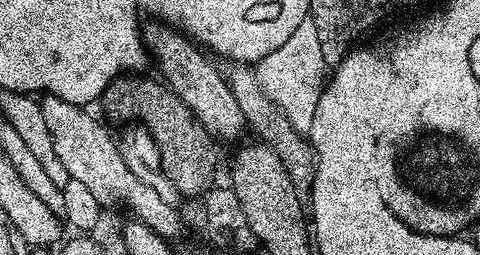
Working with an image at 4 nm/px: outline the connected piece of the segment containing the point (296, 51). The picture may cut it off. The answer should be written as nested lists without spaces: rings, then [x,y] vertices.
[[[311,18],[299,22],[295,34],[291,34],[291,38],[287,38],[287,42],[283,42],[283,46],[279,46],[279,50],[271,50],[271,54],[267,54],[267,58],[257,61],[255,71],[263,94],[287,116],[295,130],[308,134],[311,130],[311,122],[315,122],[315,106],[319,106],[321,91],[325,89],[327,83],[327,65],[323,58],[323,42],[319,40],[319,30],[315,22]]]

